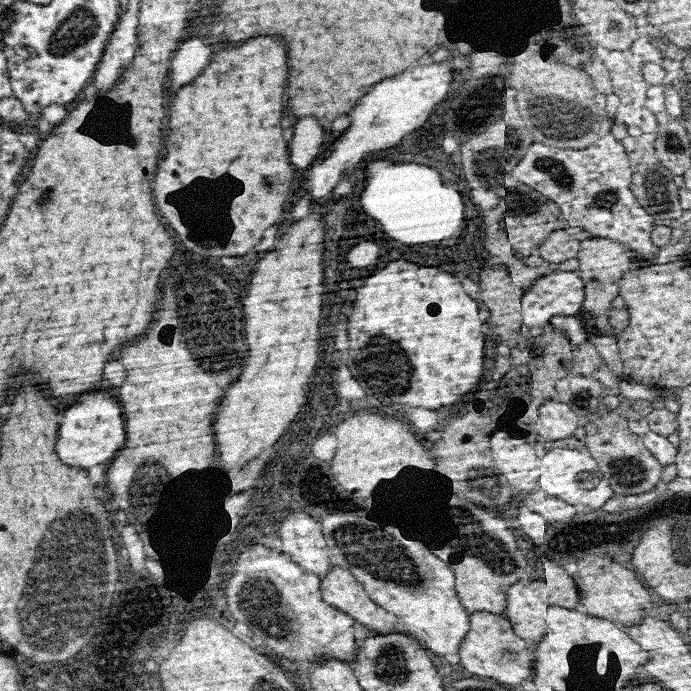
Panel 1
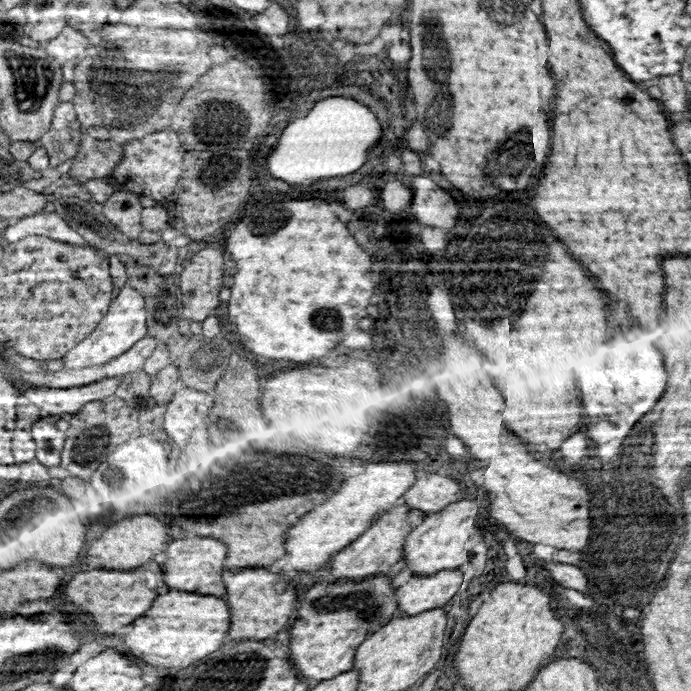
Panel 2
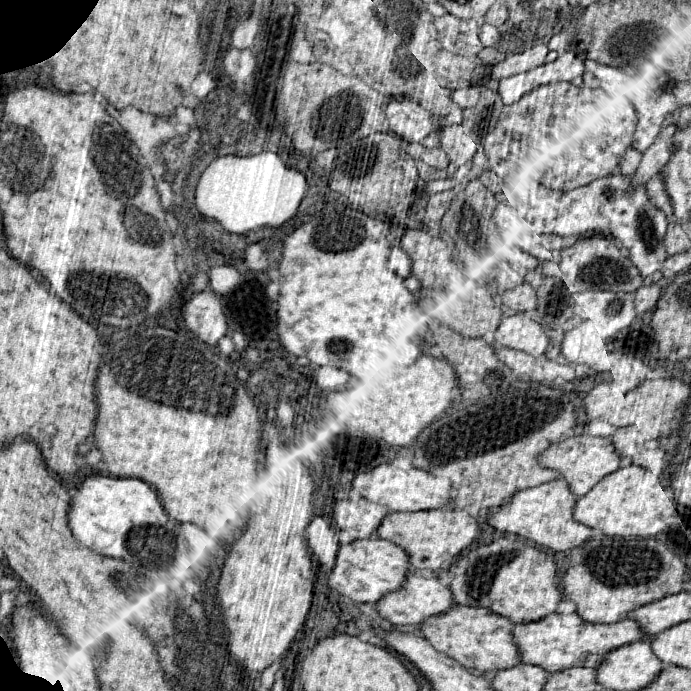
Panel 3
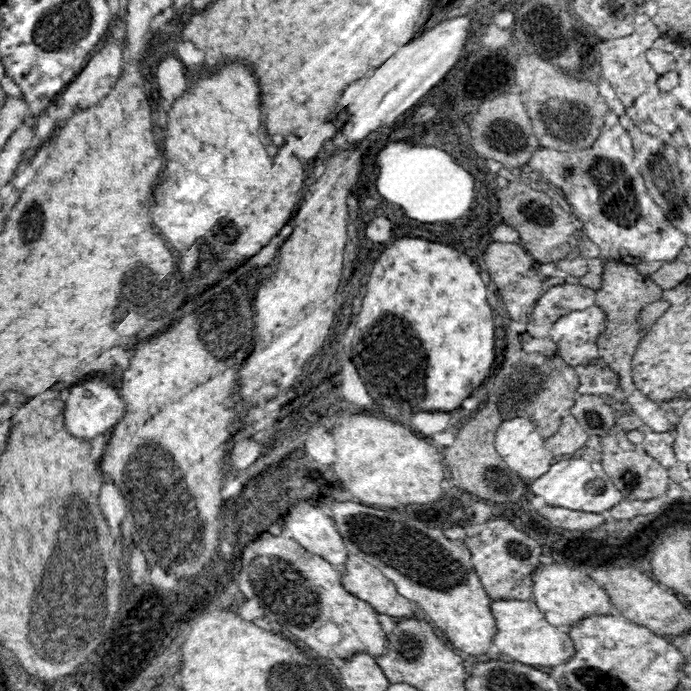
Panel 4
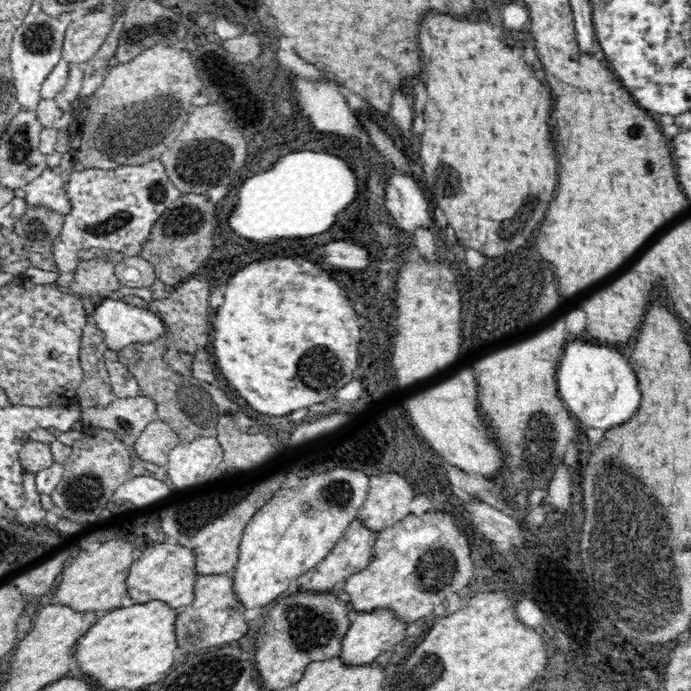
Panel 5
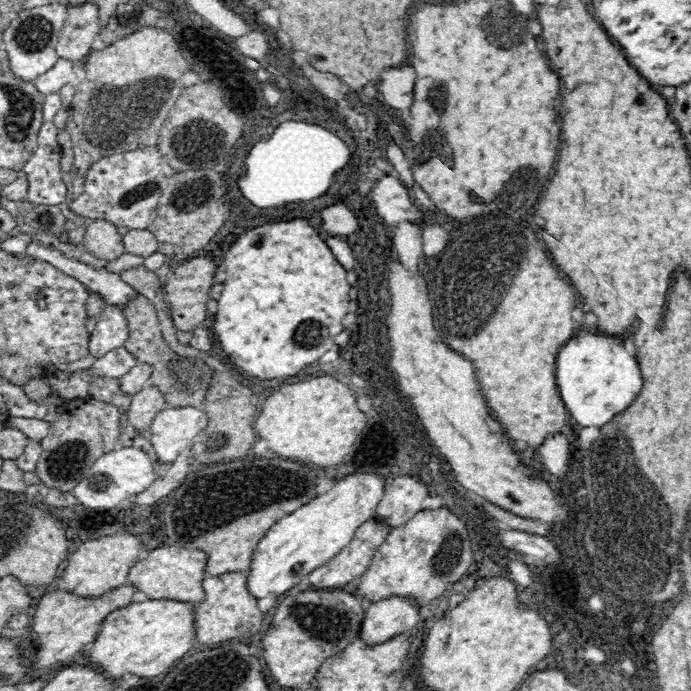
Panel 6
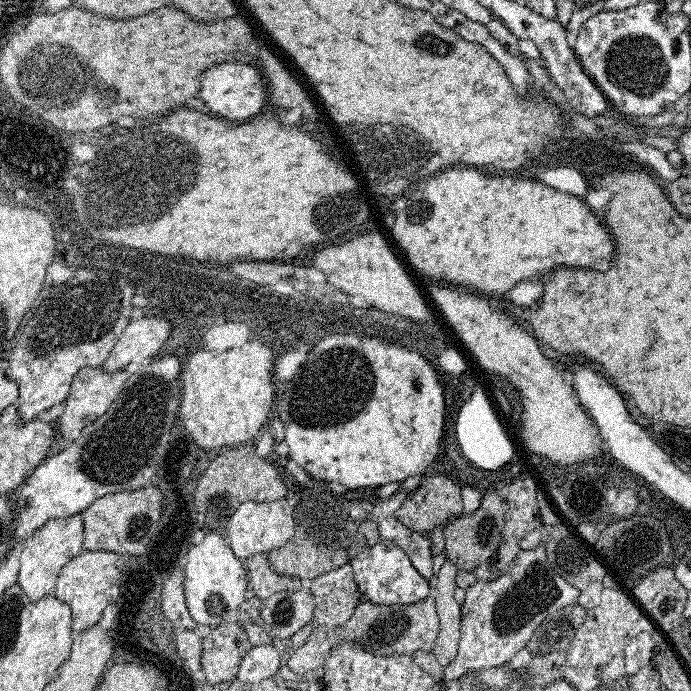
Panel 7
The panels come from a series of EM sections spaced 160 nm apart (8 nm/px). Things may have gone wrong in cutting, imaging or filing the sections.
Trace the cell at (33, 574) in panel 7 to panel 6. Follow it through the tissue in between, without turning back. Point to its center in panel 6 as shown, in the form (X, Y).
(226, 612)

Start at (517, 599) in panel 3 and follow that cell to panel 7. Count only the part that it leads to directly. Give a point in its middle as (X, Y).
(15, 452)

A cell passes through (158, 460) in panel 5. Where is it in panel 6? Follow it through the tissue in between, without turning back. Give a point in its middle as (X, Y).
(142, 406)

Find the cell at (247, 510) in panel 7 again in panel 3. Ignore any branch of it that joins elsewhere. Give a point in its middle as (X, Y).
(520, 331)

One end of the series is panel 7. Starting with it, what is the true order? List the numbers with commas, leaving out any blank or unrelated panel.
7, 4, 1, 5, 6, 2, 3

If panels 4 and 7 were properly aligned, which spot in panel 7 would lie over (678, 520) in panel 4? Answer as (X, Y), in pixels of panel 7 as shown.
(185, 682)

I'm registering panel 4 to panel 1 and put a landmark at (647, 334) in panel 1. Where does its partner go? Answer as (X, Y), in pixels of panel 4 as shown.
(650, 349)

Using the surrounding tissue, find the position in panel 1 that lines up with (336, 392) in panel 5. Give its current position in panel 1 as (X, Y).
(363, 380)

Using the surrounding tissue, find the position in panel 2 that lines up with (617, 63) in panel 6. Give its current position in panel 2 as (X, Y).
(601, 75)

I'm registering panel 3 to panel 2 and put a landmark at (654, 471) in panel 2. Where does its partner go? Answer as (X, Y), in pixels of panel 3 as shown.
(166, 619)

